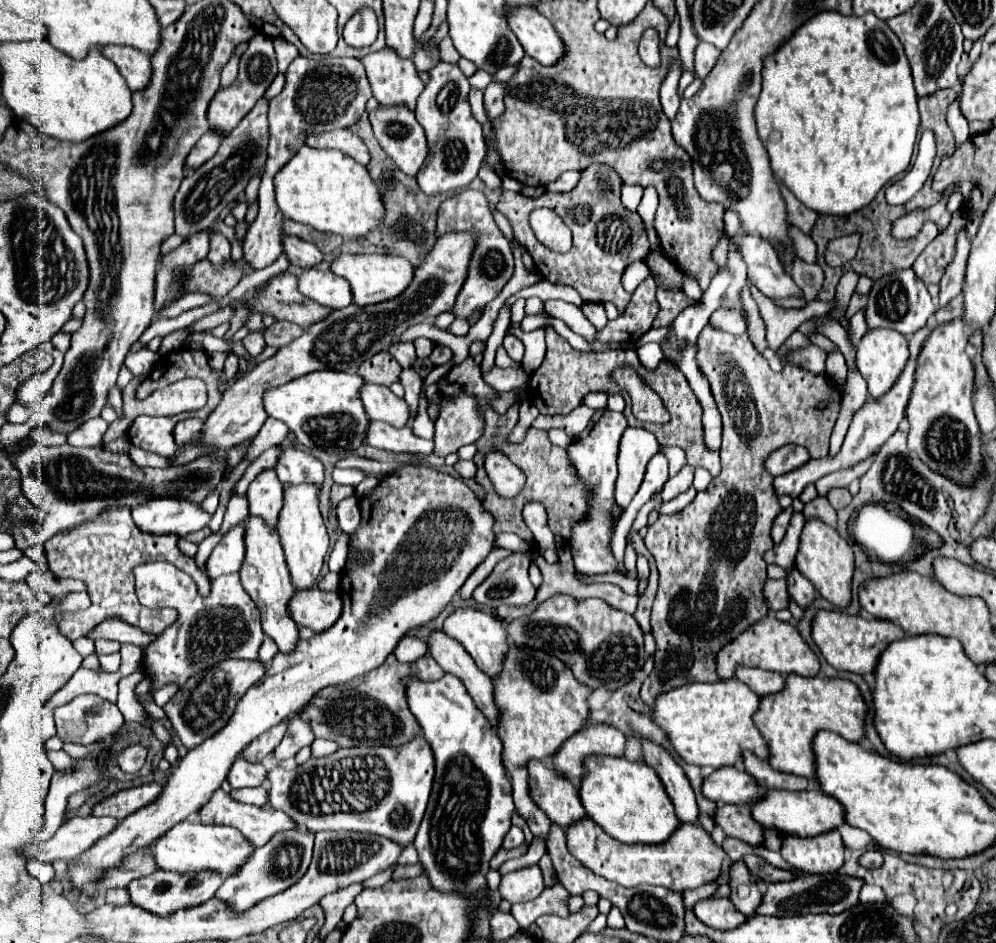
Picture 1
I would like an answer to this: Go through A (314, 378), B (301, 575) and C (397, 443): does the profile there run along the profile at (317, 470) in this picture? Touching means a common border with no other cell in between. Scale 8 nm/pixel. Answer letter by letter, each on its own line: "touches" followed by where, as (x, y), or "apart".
A: touches (308, 450)
B: touches (302, 482)
C: apart

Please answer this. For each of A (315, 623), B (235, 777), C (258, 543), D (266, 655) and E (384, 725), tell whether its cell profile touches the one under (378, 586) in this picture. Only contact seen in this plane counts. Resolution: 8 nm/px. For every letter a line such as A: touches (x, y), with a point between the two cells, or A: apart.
A: touches (337, 619)
B: touches (232, 764)
C: touches (292, 650)
D: touches (271, 660)
E: touches (314, 694)

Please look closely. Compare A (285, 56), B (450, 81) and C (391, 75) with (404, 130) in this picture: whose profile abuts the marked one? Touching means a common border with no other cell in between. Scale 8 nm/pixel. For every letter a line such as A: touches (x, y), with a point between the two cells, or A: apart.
A: apart
B: touches (425, 138)
C: touches (397, 105)

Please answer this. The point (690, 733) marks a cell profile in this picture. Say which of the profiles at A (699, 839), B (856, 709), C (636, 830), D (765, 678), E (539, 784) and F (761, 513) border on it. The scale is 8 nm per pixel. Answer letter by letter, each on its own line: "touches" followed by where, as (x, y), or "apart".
A: apart
B: touches (759, 730)
C: apart
D: touches (747, 685)
E: apart
F: touches (680, 686)

